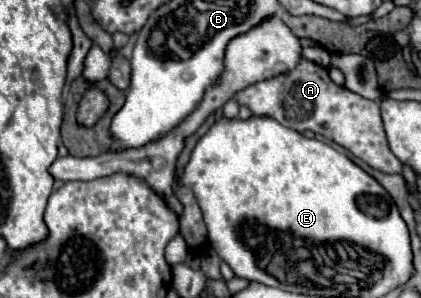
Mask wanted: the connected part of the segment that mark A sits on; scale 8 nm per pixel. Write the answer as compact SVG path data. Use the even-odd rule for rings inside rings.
M300 60L294 72L244 88L236 94L236 100L240 106L248 106L252 116L274 118L282 126L292 128L296 132L310 130L314 134L322 134L324 138L344 146L356 158L360 158L376 170L390 174L402 172L402 162L392 154L388 146L378 102L366 100L356 92L350 92L348 88L334 84L328 76L328 70L310 60Z

